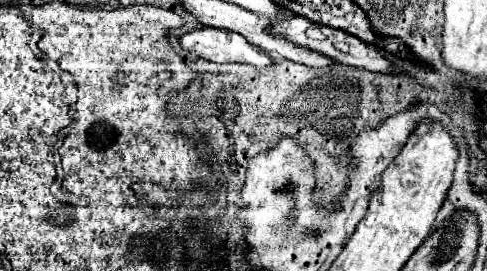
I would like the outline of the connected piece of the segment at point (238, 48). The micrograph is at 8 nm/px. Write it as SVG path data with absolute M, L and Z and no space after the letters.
M195 29L185 33L179 43L185 51L215 63L247 63L255 67L267 67L271 63L265 51L251 45L243 35L225 29Z

